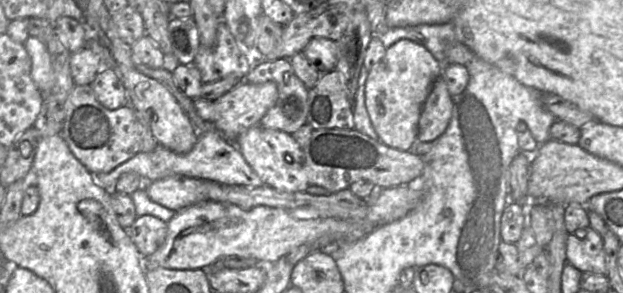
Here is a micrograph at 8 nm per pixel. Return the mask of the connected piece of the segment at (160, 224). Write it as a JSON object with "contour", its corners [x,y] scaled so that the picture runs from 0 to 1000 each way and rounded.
{"contour":[[[242,734],[220,737],[217,758],[201,778],[201,792],[226,874],[234,881],[263,833],[268,805],[268,761]]]}

